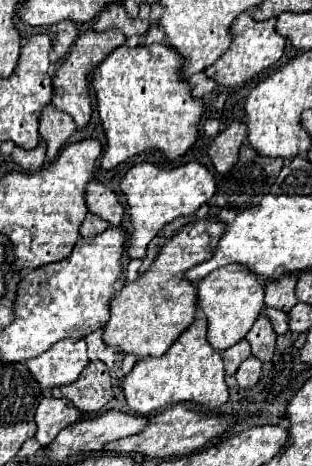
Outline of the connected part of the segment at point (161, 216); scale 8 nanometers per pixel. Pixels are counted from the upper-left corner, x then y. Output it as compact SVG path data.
M151 161L137 163L127 171L121 181L121 193L125 195L127 211L131 215L133 231L127 241L127 253L131 259L143 259L151 239L177 217L193 215L203 203L215 195L215 177L201 163L185 163L179 167L157 165Z

